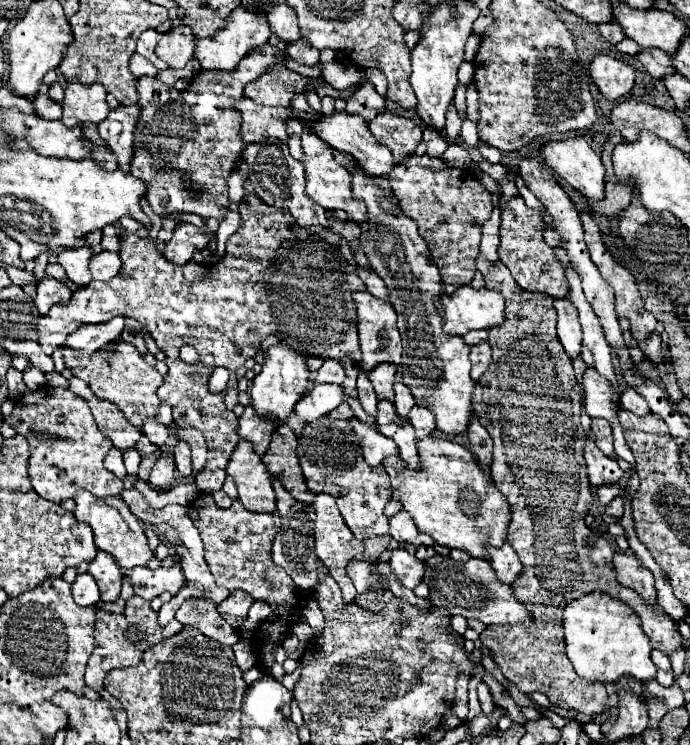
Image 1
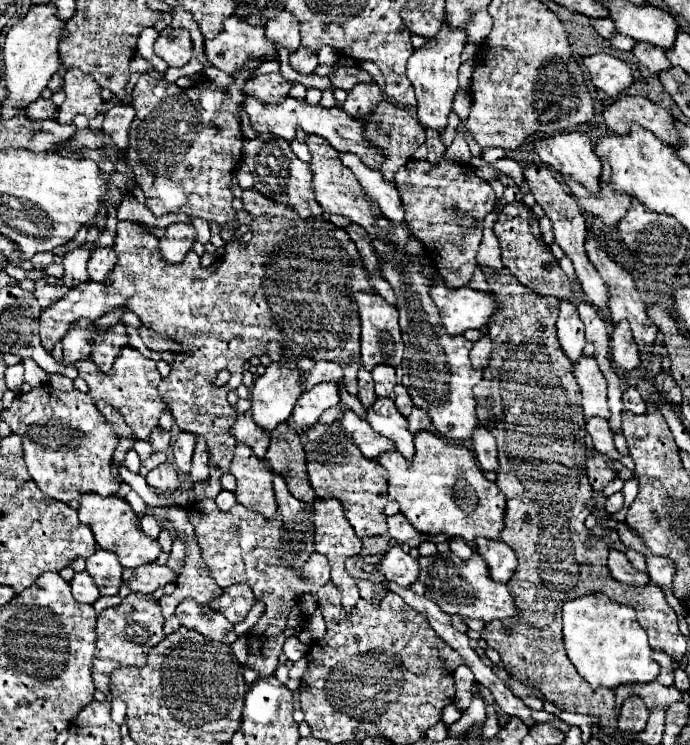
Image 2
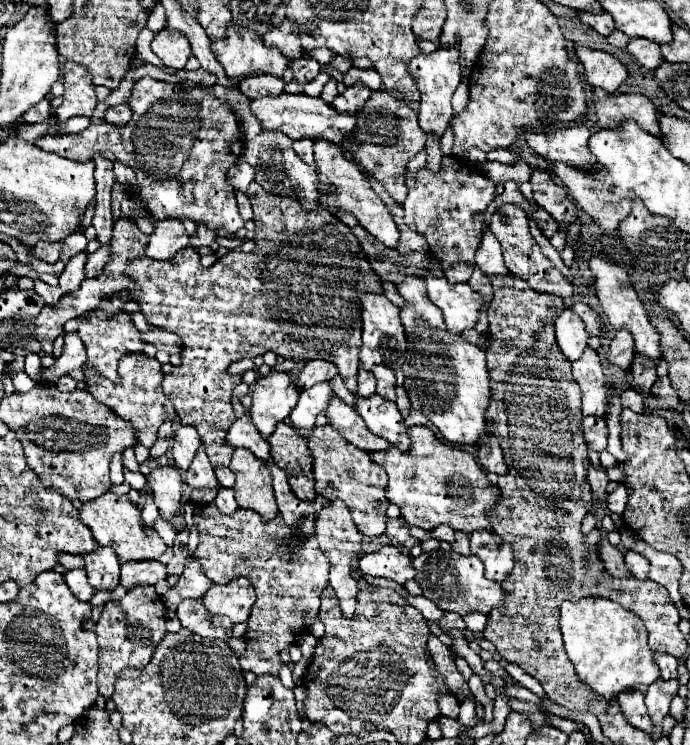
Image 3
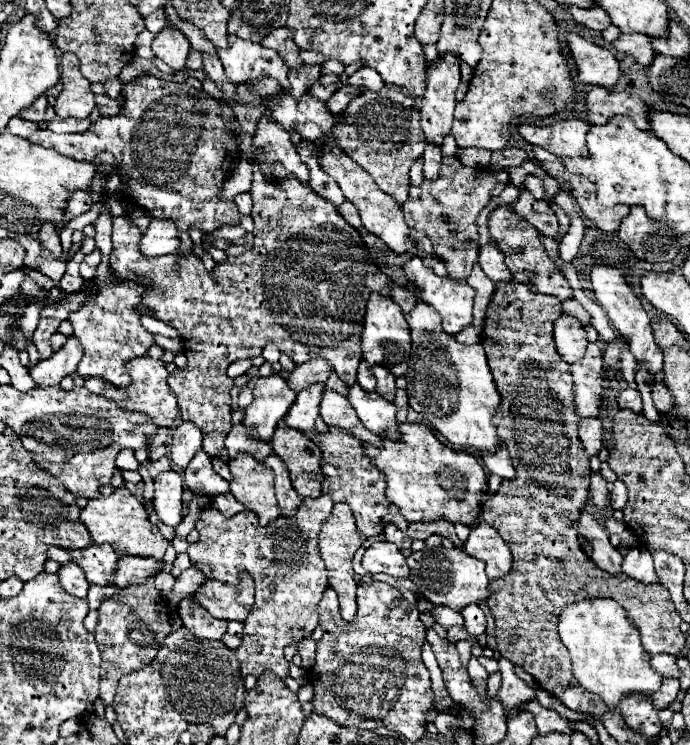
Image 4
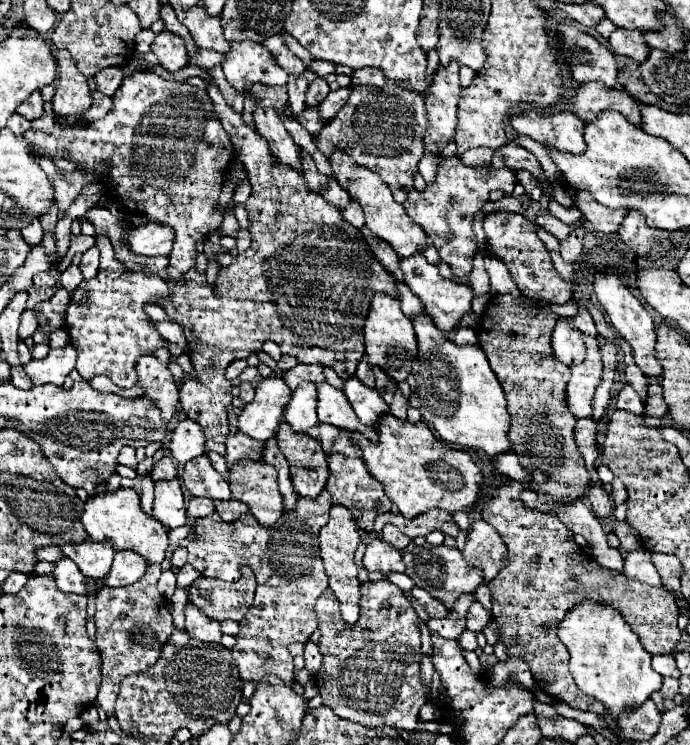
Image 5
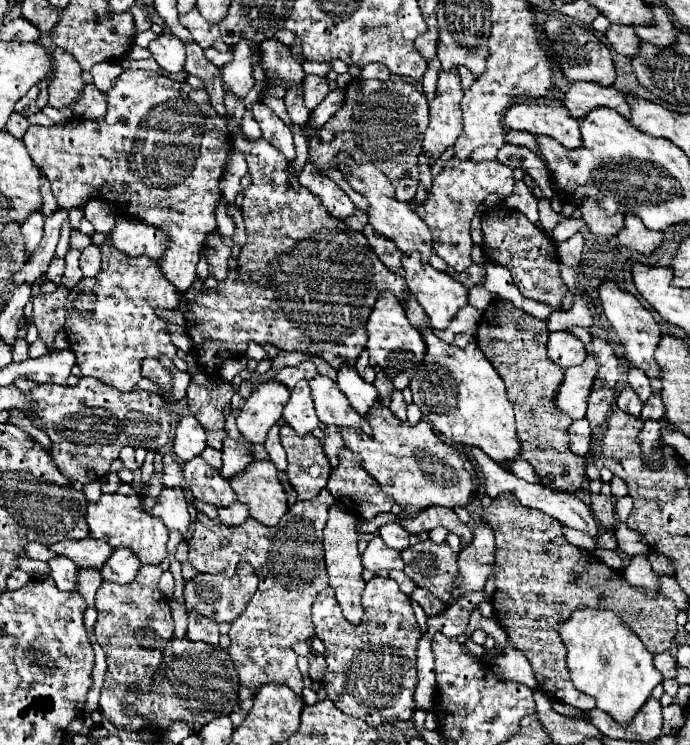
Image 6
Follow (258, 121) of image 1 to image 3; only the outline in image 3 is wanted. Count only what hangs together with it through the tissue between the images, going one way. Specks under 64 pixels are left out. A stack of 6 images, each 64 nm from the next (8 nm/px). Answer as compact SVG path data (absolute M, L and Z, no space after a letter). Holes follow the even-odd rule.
M280 94L280 96L266 96L252 100L252 112L258 116L262 122L262 128L266 130L280 130L288 134L292 140L302 140L302 138L324 138L330 140L338 146L342 146L344 136L352 136L356 118L348 114L338 114L330 104L326 104L322 98L306 96L306 94Z

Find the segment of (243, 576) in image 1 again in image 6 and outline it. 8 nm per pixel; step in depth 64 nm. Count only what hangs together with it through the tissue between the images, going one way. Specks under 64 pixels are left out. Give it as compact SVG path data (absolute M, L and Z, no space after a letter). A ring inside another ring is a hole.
M324 488L314 500L296 500L274 528L268 528L254 518L246 520L238 528L228 528L218 518L210 520L204 512L196 514L194 534L188 542L188 562L198 572L224 572L230 577L235 574L238 562L248 562L254 566L260 580L248 608L236 620L232 620L228 632L232 642L228 654L238 672L242 688L258 692L264 684L276 682L286 684L298 696L304 690L292 644L310 642L314 638L310 608L320 590L328 586L322 530L332 504L336 504L336 498Z

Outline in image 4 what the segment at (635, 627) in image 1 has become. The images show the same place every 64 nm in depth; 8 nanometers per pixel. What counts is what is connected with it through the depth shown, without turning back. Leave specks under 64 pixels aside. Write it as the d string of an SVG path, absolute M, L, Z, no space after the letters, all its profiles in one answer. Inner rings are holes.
M582 600L562 610L558 634L572 658L576 682L600 696L606 706L616 708L628 694L650 696L662 686L662 676L652 670L650 654L640 644L638 630L626 620L624 608L614 600Z

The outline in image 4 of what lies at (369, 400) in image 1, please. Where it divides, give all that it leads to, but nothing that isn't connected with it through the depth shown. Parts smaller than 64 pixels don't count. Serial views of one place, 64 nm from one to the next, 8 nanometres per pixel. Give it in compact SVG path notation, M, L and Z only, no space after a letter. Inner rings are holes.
M364 360L360 362L360 368L358 368L358 384L364 388L364 390L374 390L376 386L376 380L374 380L374 374L370 372L368 364L364 364Z

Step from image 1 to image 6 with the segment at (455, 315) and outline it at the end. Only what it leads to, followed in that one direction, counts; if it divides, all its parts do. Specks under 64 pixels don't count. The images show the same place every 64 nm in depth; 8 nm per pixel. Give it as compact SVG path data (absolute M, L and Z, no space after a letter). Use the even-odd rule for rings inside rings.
M414 252L412 256L404 256L404 270L406 270L406 284L408 284L410 292L416 296L416 300L420 302L420 306L424 308L424 312L428 314L432 328L444 330L448 326L448 322L454 318L454 314L464 304L468 304L466 286L460 284L458 280L450 278L446 272L440 272L440 270L432 268L430 264L422 264L418 252Z

